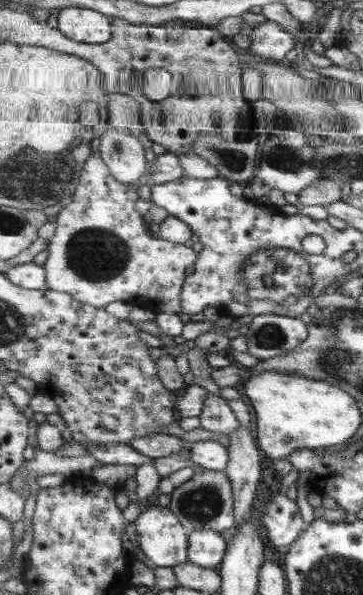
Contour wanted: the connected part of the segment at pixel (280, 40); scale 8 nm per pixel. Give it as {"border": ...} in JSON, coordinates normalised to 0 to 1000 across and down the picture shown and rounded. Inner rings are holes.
{"border":[[[738,32],[680,49],[678,57],[691,69],[683,86],[713,101],[771,103],[815,79],[810,62],[777,42]]]}

